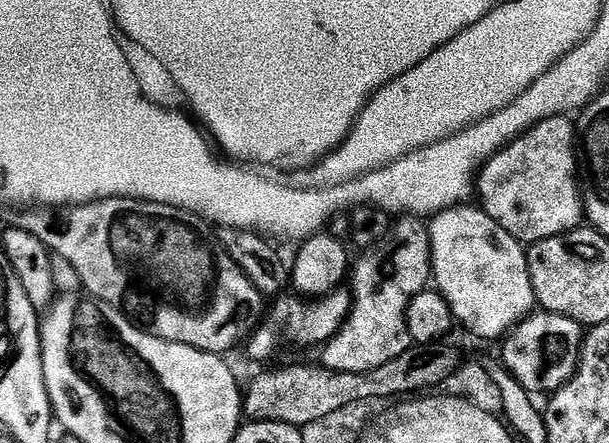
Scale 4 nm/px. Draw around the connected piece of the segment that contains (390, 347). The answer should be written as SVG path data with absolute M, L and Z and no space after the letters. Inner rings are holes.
M415 216L396 221L393 226L395 247L376 262L363 262L356 270L354 267L349 282L354 298L351 313L334 338L322 347L321 362L326 369L354 374L373 372L381 368L381 364L389 364L389 360L397 360L401 352L411 349L413 343L407 327L407 309L417 295L428 289L433 278L431 231L419 222L422 221Z

